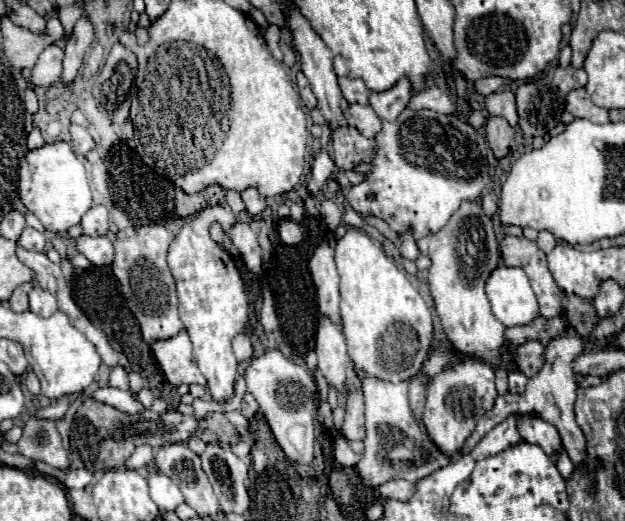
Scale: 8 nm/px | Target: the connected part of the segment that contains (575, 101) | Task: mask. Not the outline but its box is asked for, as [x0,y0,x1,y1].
[566,89,608,123]

